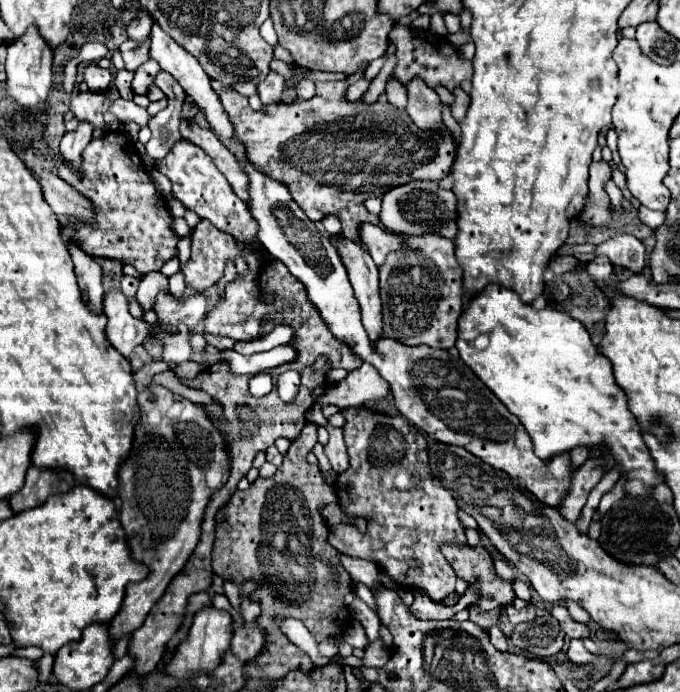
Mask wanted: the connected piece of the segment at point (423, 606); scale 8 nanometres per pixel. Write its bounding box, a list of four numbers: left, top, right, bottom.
[411,591,459,619]

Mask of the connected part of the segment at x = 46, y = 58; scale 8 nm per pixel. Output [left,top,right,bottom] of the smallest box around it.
[5,29,53,113]

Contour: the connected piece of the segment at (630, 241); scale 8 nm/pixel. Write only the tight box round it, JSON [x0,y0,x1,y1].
[595,235,645,271]

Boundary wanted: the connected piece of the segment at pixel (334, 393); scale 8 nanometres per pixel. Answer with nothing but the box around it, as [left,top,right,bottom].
[319,363,391,409]

